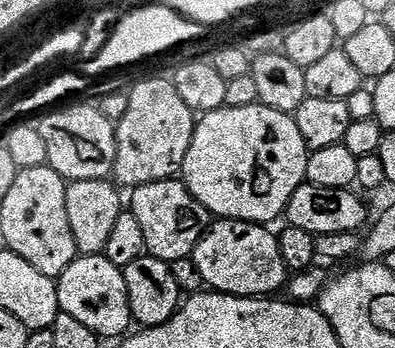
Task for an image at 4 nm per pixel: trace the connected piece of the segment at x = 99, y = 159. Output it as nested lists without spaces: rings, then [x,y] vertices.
[[[71,103],[66,107],[44,112],[38,118],[37,128],[41,131],[41,139],[45,139],[47,164],[53,171],[61,174],[68,183],[110,178],[115,172],[117,159],[116,122],[106,118],[94,104],[75,104],[79,103]]]

